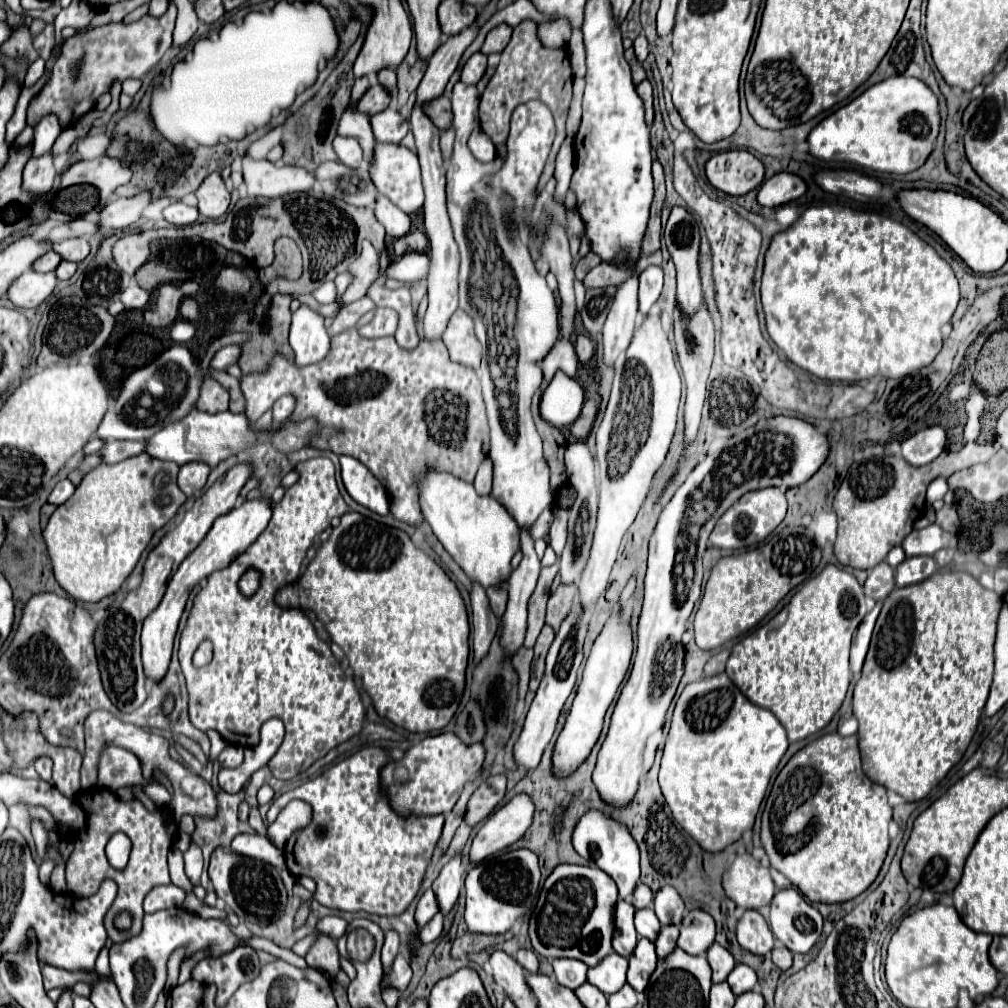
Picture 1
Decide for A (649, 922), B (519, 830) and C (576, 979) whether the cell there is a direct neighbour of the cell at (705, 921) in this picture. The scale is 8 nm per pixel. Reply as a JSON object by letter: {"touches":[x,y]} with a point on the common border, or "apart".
{"A":"apart","B":"apart","C":"apart"}

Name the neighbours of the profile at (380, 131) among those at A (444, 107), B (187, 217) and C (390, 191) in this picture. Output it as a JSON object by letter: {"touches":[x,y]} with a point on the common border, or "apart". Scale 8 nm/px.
{"A":"apart","B":"apart","C":{"touches":[387,143]}}

